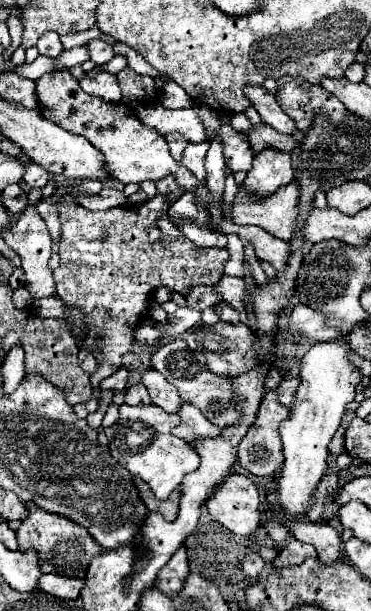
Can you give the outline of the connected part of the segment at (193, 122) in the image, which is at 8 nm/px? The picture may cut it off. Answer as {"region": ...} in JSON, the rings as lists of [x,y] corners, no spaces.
{"region":[[[155,103],[155,105],[137,105],[135,115],[141,117],[141,121],[147,127],[157,129],[161,135],[179,131],[189,143],[207,141],[205,129],[193,109],[171,111],[171,109],[165,109],[161,103]]]}

